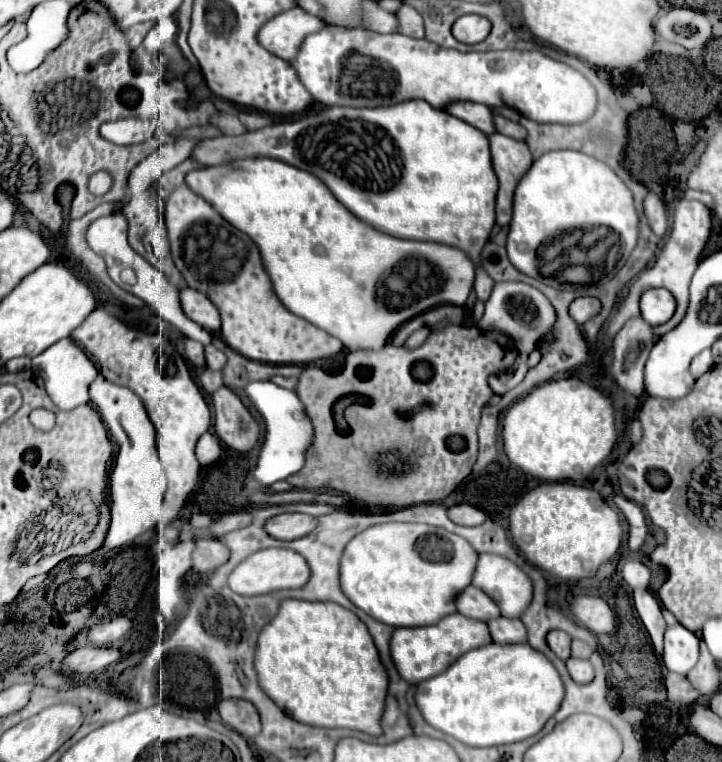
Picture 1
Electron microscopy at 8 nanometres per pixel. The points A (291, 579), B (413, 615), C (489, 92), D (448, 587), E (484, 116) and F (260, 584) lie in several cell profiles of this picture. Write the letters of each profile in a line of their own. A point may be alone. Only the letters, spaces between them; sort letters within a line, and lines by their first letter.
A F
B D
C
E

